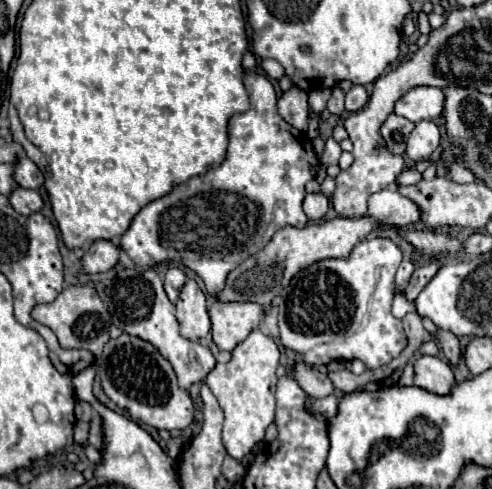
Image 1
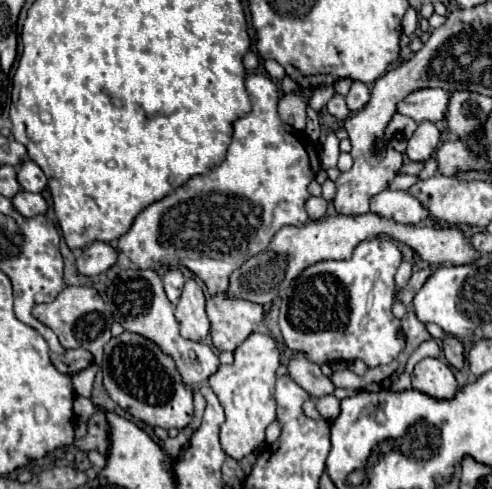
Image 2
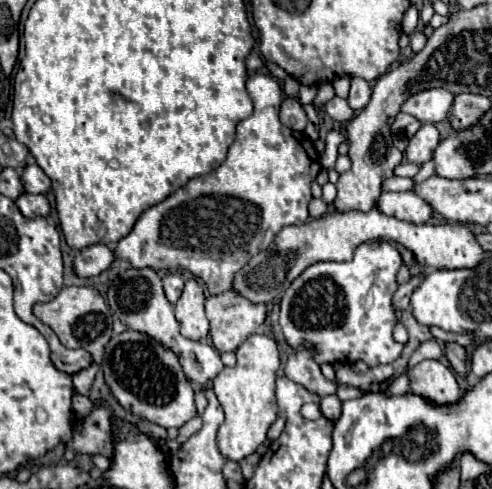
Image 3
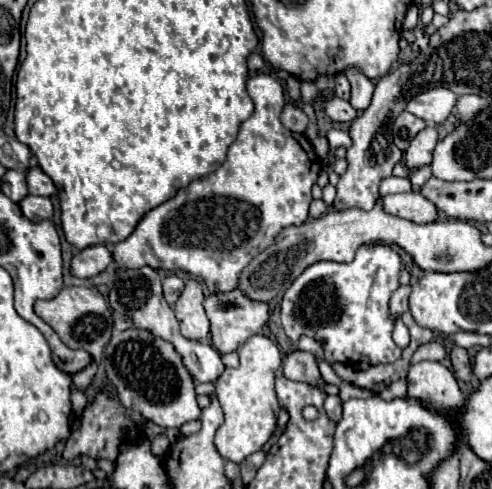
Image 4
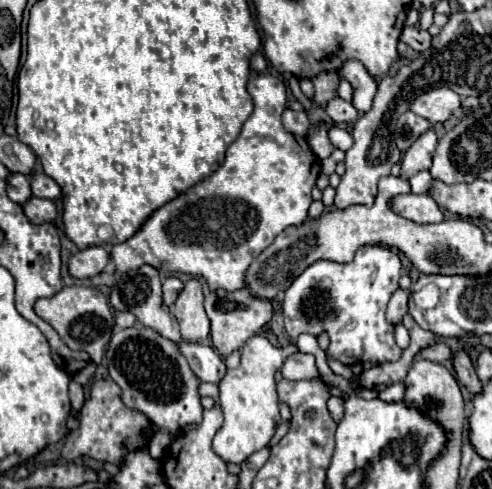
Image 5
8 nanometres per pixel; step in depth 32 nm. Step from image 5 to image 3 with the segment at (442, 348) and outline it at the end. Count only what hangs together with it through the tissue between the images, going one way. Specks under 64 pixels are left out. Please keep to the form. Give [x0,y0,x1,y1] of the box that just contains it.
[408,340,442,370]

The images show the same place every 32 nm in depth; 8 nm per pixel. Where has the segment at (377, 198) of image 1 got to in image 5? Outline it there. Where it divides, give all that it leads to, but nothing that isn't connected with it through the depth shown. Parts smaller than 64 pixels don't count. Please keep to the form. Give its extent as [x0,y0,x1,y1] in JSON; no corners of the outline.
[390,192,444,224]

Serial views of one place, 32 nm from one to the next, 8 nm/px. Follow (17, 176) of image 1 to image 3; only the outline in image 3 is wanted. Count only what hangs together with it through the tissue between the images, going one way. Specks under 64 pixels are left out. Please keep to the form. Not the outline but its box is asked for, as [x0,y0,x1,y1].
[20,164,50,194]

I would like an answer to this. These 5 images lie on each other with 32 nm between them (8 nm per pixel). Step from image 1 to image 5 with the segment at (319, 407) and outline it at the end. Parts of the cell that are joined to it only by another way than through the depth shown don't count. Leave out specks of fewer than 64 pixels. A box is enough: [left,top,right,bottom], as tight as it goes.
[328,396,344,422]

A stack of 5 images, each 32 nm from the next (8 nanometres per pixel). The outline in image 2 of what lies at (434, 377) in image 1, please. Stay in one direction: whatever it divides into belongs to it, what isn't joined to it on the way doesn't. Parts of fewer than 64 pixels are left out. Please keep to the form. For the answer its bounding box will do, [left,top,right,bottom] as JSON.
[412,358,456,398]

